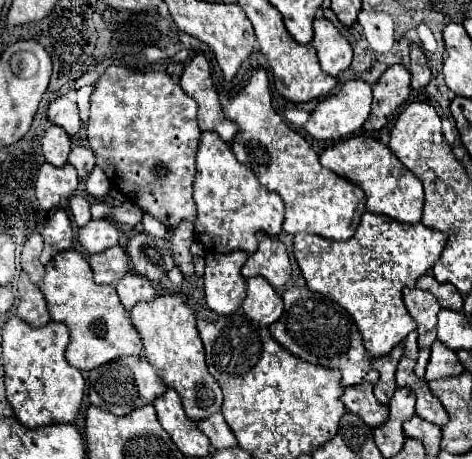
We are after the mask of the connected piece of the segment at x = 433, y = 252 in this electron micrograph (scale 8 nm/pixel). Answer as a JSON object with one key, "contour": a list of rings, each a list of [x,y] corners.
{"contour":[[[365,211],[355,235],[347,241],[297,233],[293,237],[293,255],[307,287],[347,309],[365,339],[369,355],[381,357],[417,327],[403,303],[403,289],[415,287],[417,279],[435,265],[445,241],[447,237],[441,231],[429,229],[423,223],[403,225],[387,215]]]}

